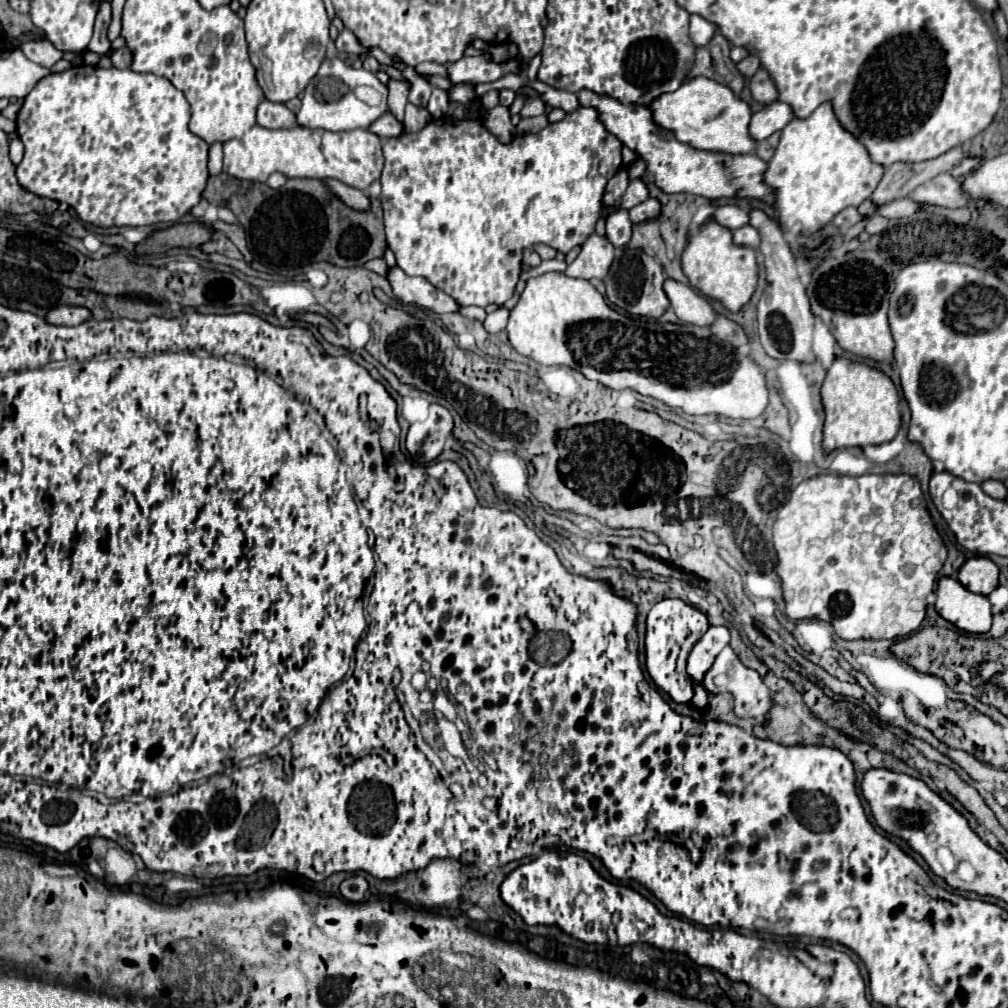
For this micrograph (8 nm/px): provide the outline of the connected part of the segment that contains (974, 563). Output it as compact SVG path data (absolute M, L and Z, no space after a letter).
M971 557L957 573L961 585L979 595L989 595L997 587L997 577L999 567L989 557Z

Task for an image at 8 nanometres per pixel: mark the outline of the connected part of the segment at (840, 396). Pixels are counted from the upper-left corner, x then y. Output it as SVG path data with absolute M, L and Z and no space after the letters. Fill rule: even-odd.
M837 357L827 371L825 383L821 387L821 399L827 413L823 429L825 451L879 445L891 441L899 431L901 415L899 415L897 387L893 385L891 377L887 377L877 367Z

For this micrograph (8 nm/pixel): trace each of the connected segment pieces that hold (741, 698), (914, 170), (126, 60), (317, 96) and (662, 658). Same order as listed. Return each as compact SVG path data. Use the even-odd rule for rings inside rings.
M725 647L723 653L717 655L717 661L713 663L713 667L709 669L709 673L703 677L701 681L703 689L711 695L717 695L717 693L723 693L723 691L729 691L733 693L735 697L735 715L737 717L753 717L757 721L761 721L769 709L773 707L773 699L771 699L771 693L767 689L767 685L761 681L761 677L757 675L757 671L753 669L747 669L739 659L737 655L733 653L731 647Z
M953 147L947 153L939 155L937 159L921 161L921 163L893 163L885 169L885 175L881 183L877 185L875 193L871 195L873 205L885 205L889 201L895 201L899 197L905 197L913 193L919 185L931 181L933 177L951 171L961 159L965 157L961 147Z
M117 49L113 55L111 55L111 61L117 69L125 69L131 65L131 53L129 49Z
M325 59L321 63L317 75L305 87L305 97L303 97L303 105L297 113L297 123L303 127L309 127L309 129L327 129L327 131L349 131L349 129L357 129L357 127L367 129L373 121L377 121L377 117L381 117L383 113L389 111L387 95L389 95L387 87L383 83L379 83L379 79L371 71L349 67L341 59ZM357 85L369 85L375 91L379 91L381 103L377 107L371 107L365 101L357 99L351 91Z
M663 599L659 601L647 615L647 635L645 635L645 655L647 655L647 671L655 685L671 695L677 703L689 703L693 699L693 681L685 673L687 657L693 645L701 639L703 631L709 629L707 617L695 609L693 605L681 599Z

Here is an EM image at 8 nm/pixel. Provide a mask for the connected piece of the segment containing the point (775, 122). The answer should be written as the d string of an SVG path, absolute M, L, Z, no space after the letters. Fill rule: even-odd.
M773 101L753 115L751 125L749 125L749 133L753 139L763 141L771 133L783 131L791 119L793 119L793 107L785 105L783 101Z

